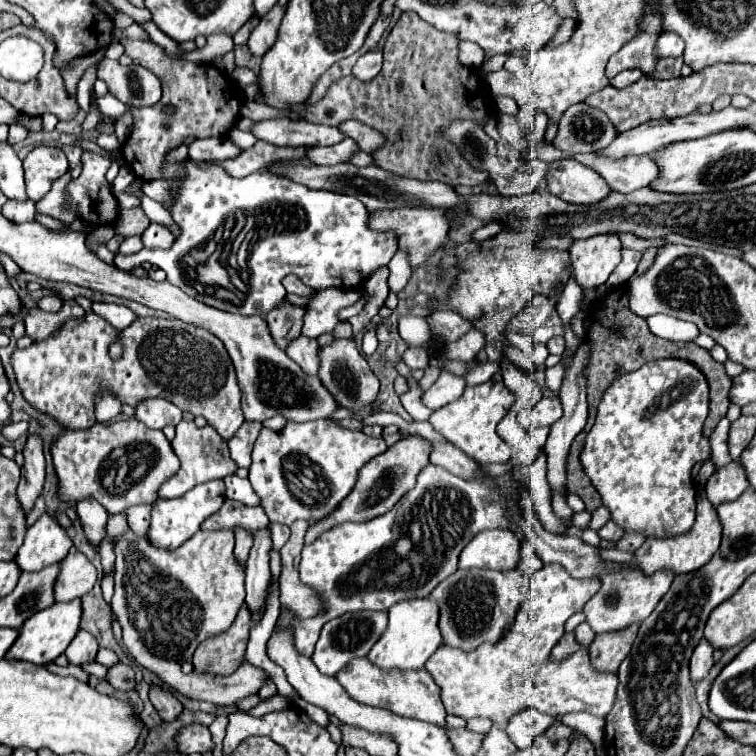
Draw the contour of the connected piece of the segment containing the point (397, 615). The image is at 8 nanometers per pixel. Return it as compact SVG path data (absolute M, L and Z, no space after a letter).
M409 599L405 603L397 603L389 609L389 627L385 635L373 645L367 659L379 669L391 671L417 671L425 667L425 661L437 651L443 643L439 627L437 627L439 611L431 599Z

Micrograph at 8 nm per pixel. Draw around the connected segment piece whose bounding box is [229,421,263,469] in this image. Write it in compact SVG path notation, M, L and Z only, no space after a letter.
M245 421L239 431L235 433L233 439L229 439L229 449L231 449L231 459L243 467L243 469L249 469L249 463L251 463L251 451L253 451L253 445L257 441L257 435L261 431L261 423L251 423L251 421Z

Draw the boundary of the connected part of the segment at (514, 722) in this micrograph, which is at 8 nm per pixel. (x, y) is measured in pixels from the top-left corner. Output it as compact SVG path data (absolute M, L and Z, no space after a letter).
M521 709L517 711L505 731L509 735L509 739L519 747L519 749L525 749L533 743L533 739L541 733L545 733L545 729L551 725L551 717L545 715L545 713L539 713L535 709Z

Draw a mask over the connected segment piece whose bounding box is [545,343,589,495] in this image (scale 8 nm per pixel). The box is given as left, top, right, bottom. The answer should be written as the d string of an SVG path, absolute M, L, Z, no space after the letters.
M583 343L579 349L577 349L577 355L573 359L573 365L567 369L565 373L565 379L563 379L563 387L561 387L561 393L559 393L559 399L561 399L561 405L563 405L563 417L553 423L551 427L551 433L549 433L549 439L545 443L545 451L547 451L547 481L549 481L549 487L551 491L555 493L561 493L561 495L567 495L567 455L569 455L569 447L575 439L575 435L585 427L587 423L587 399L585 399L585 375L583 375L583 369L587 365L587 357L589 357L589 347Z

